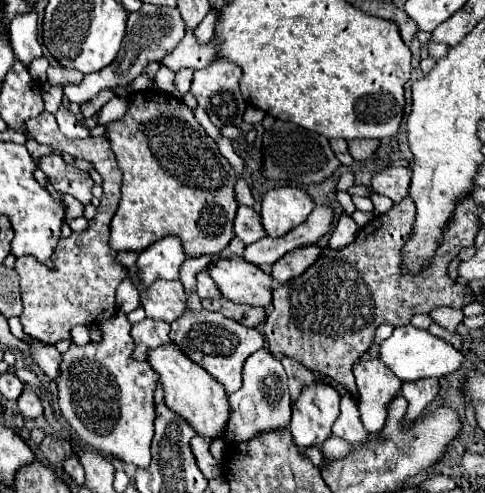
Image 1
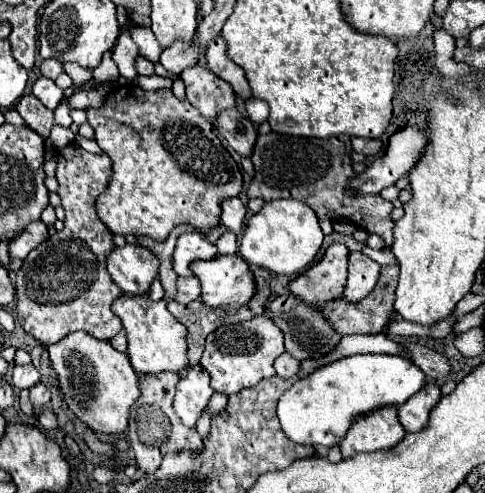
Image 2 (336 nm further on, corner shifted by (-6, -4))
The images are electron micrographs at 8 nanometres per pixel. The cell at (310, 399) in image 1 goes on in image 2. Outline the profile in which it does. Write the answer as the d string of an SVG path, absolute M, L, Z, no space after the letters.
M355 354L321 366L313 374L297 380L281 396L277 406L281 426L295 444L339 446L357 416L367 416L385 406L401 406L423 388L425 376L413 366L403 356L387 354Z

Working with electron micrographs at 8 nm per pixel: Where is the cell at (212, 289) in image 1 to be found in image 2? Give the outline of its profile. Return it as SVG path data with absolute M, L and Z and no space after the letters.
M177 276L177 292L173 300L189 304L197 298L199 298L199 280L195 280L195 276Z

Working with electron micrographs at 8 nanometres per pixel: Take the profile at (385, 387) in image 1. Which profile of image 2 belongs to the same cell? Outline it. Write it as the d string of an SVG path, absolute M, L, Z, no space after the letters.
M383 408L383 412L375 412L375 416L359 420L359 424L351 428L343 444L339 444L339 448L343 458L351 458L361 452L389 450L399 444L403 436L405 430L397 420L397 408Z

